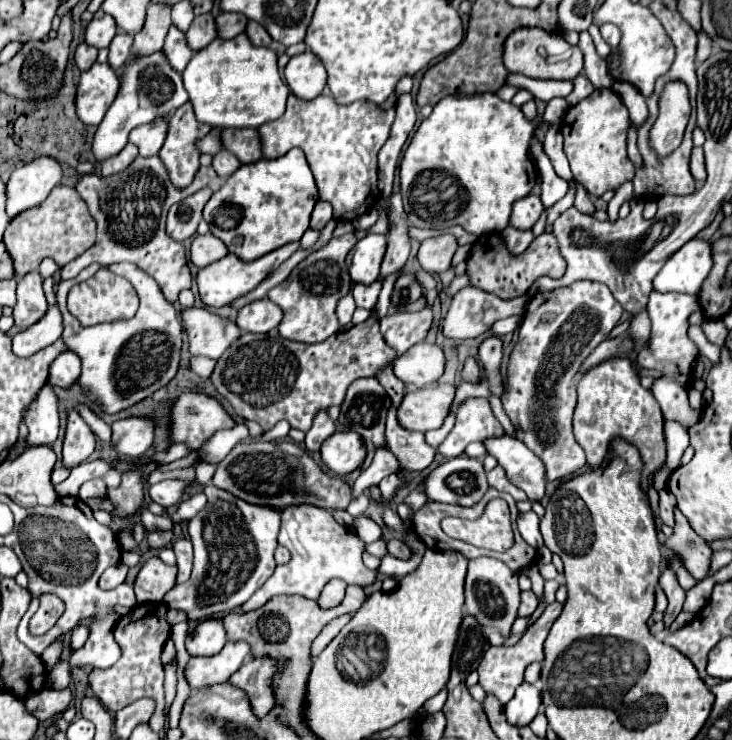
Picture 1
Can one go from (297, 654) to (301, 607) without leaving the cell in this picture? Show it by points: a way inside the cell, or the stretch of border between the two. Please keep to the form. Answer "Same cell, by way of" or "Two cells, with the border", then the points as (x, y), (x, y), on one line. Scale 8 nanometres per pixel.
Same cell, by way of (295, 630)

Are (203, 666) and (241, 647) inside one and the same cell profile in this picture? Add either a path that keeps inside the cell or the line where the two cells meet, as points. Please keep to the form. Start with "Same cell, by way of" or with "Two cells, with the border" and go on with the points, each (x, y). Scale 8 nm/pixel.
Same cell, by way of (225, 664)

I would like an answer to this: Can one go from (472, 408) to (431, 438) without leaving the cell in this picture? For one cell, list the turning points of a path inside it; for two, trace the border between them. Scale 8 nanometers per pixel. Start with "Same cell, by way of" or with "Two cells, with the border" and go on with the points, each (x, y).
Two cells, with the border (438, 450), (439, 445), (441, 445), (441, 443), (447, 438), (447, 435), (449, 435), (449, 433), (453, 430), (455, 424), (455, 412), (453, 411)

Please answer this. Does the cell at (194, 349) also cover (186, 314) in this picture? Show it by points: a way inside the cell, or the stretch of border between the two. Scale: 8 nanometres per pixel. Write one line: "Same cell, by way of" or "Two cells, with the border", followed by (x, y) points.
Same cell, by way of (201, 336)

